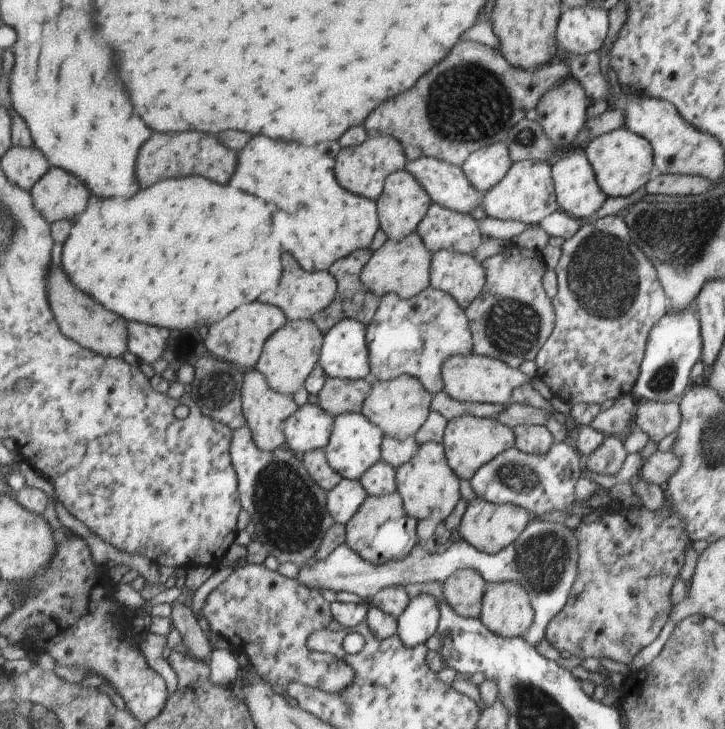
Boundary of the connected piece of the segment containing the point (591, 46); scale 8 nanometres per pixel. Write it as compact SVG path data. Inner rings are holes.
M599 7L565 8L557 27L557 44L571 55L597 53L607 36L607 11Z

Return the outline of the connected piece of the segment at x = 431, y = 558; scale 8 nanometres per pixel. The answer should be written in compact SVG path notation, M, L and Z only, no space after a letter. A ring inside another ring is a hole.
M533 520L529 521L521 534L508 547L492 555L481 552L465 541L454 537L441 550L432 555L429 554L426 558L406 556L404 559L380 565L371 564L357 556L353 549L343 543L334 548L324 559L320 561L313 559L310 561L311 564L301 567L295 579L311 588L317 586L317 588L333 590L335 593L351 592L361 598L371 598L383 587L402 587L407 583L419 584L429 581L442 583L457 569L473 569L480 573L486 582L514 580L528 591L528 597L532 603L535 618L525 640L534 646L544 638L547 622L562 609L567 600L576 573L576 540L572 530L565 527L563 523Z

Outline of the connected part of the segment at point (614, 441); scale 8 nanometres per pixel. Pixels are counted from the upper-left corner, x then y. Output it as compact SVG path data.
M606 435L601 444L585 457L586 470L597 474L614 475L625 456L623 440L616 435Z

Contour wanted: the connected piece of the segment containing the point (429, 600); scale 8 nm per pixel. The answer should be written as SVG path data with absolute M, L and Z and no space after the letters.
M431 595L410 598L396 618L395 635L405 647L416 647L437 631L439 618L439 608Z

